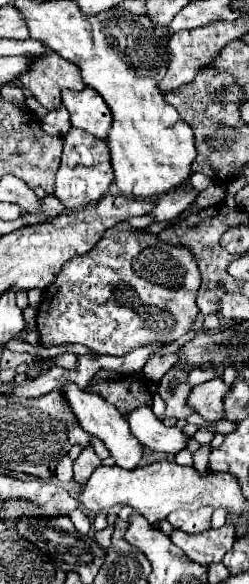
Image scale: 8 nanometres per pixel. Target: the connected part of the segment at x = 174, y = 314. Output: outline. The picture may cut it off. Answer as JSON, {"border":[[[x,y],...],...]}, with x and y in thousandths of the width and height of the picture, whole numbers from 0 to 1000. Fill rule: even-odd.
{"border":[[[470,382],[406,413],[341,437],[269,447],[229,471],[229,481],[173,498],[173,515],[149,533],[157,591],[325,587],[398,608],[502,608],[614,584],[687,587],[743,574],[791,546],[791,495],[807,485],[791,447],[751,423],[639,413],[631,402],[582,392],[534,392],[518,382]]]}

